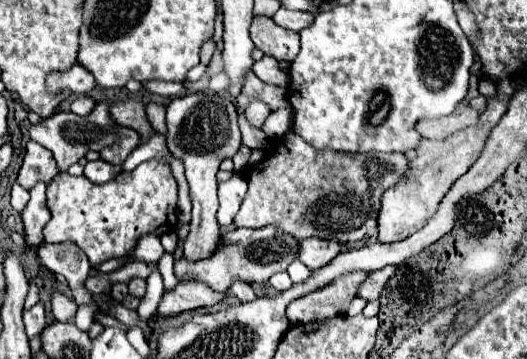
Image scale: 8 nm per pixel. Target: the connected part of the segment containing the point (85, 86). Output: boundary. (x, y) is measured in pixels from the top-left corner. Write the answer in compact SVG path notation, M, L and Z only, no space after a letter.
M73 64L67 72L53 72L47 80L49 92L59 92L61 88L69 88L75 94L87 94L95 86L93 74L81 64Z

